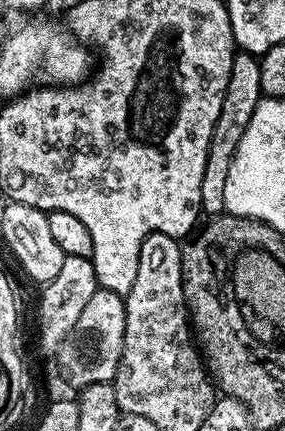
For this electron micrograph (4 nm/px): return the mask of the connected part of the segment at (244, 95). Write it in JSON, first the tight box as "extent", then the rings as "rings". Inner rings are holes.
{"extent":[201,52,262,215],"rings":[[[236,52],[233,71],[229,71],[229,87],[225,87],[221,103],[221,115],[217,115],[213,135],[209,139],[205,175],[201,178],[201,203],[204,214],[219,215],[225,210],[225,179],[229,176],[230,165],[233,164],[237,143],[241,143],[241,135],[245,135],[245,127],[249,127],[249,119],[253,119],[253,111],[257,111],[257,103],[262,97],[259,57],[254,53]]]}

